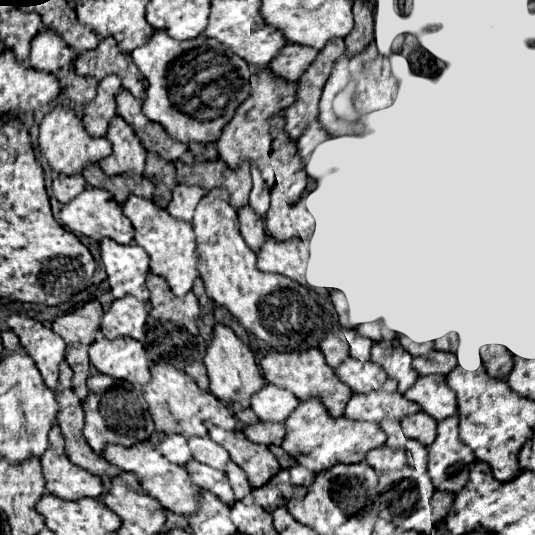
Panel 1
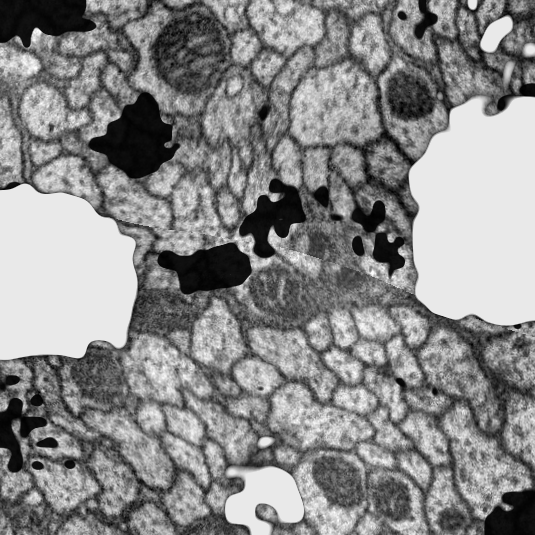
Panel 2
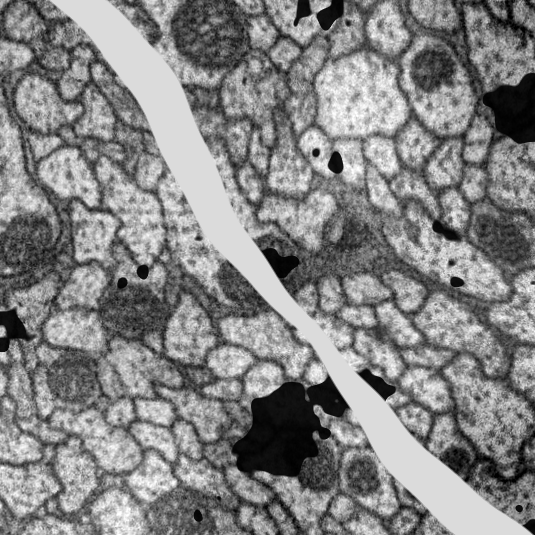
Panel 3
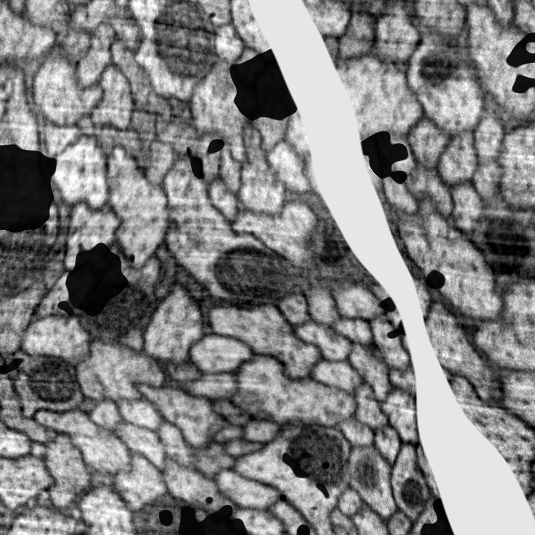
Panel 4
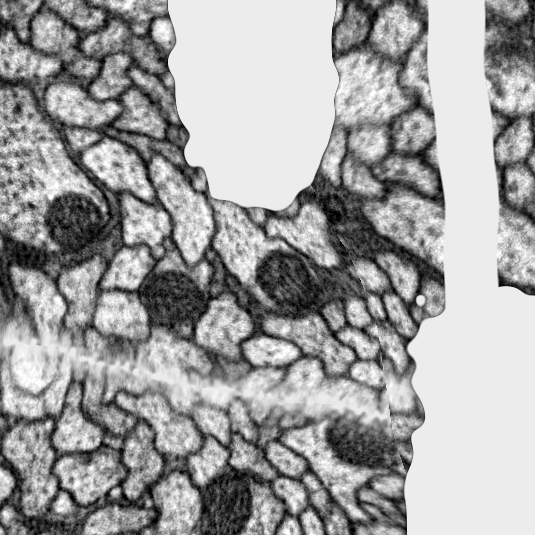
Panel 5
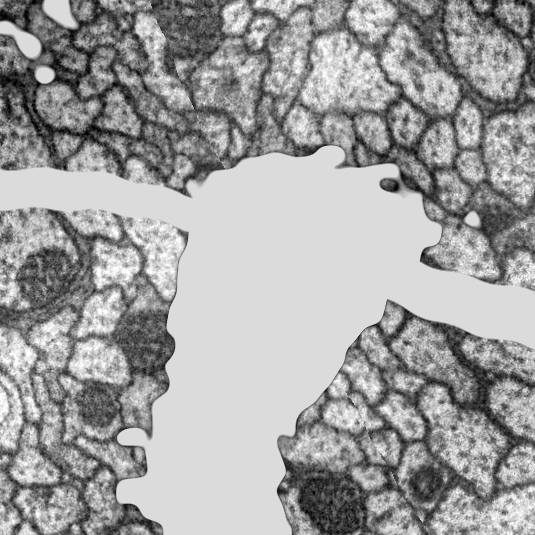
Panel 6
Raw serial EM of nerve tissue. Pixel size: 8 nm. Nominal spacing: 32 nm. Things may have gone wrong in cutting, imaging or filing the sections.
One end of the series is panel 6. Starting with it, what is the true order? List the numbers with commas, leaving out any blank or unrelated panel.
6, 5, 4, 3, 2, 1

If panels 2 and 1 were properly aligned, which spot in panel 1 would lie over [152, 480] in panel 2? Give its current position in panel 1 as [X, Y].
[179, 508]

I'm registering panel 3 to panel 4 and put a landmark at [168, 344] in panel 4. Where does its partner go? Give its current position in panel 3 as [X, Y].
[186, 351]

